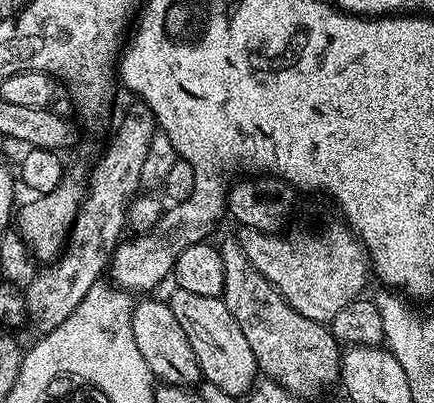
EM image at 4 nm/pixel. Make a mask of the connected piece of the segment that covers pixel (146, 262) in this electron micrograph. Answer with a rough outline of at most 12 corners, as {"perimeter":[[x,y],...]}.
{"perimeter":[[200,180],[150,231],[119,242],[113,285],[157,291],[184,248],[227,213],[227,183]]}

